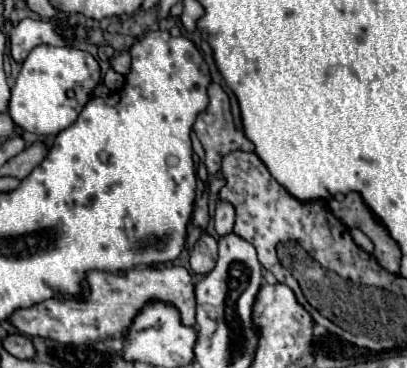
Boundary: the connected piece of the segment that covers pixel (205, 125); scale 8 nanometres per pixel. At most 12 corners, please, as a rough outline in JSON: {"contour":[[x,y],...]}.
{"contour":[[209,86],[209,106],[193,126],[213,176],[233,150],[253,152],[235,126],[225,90]]}

